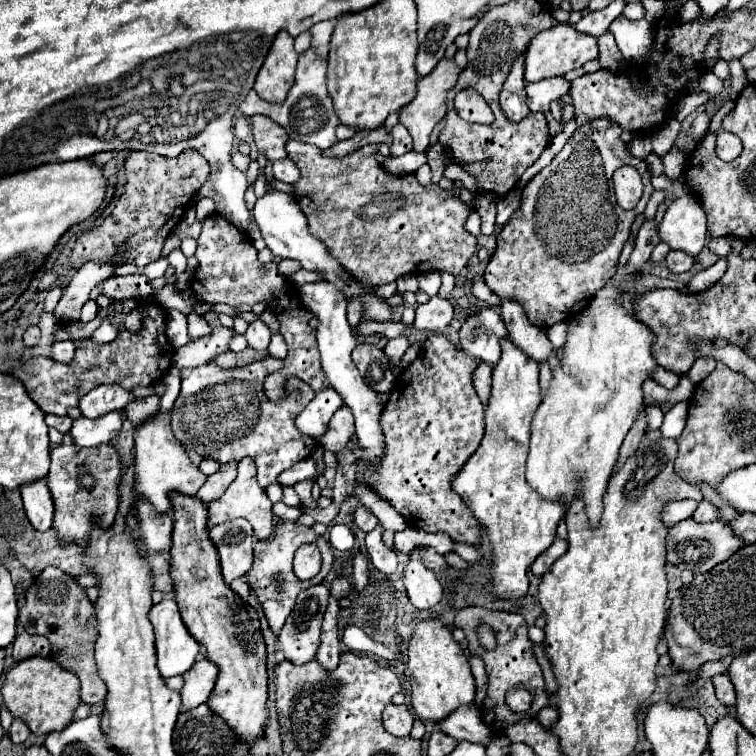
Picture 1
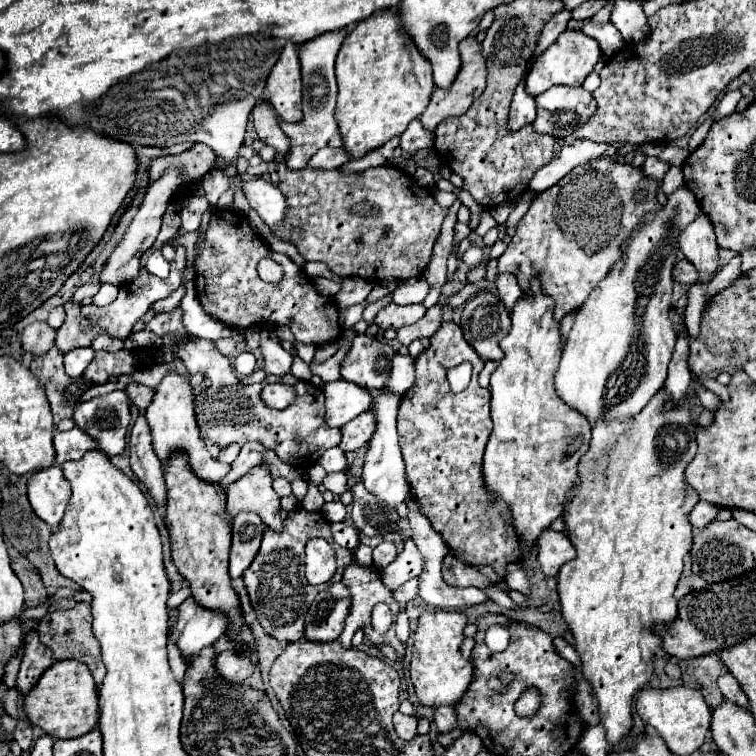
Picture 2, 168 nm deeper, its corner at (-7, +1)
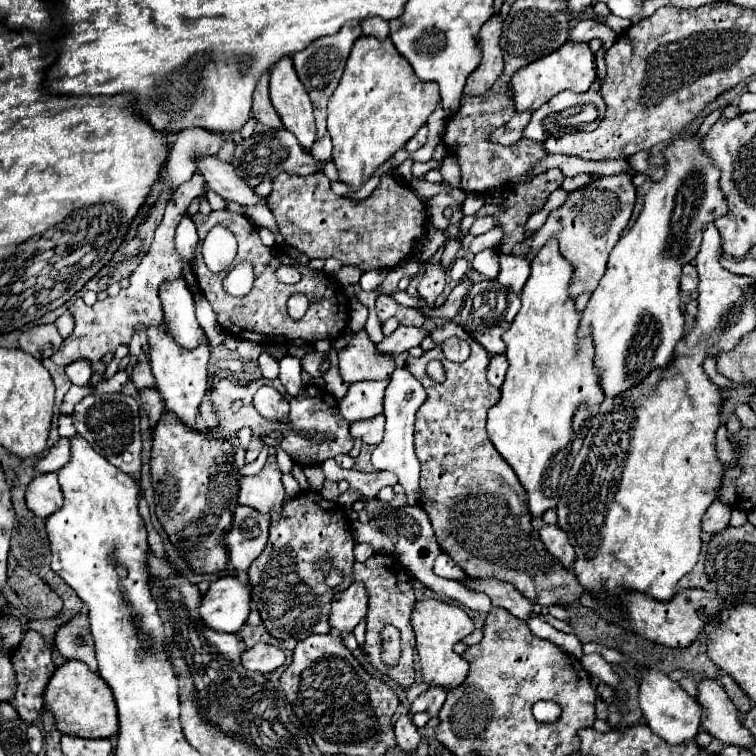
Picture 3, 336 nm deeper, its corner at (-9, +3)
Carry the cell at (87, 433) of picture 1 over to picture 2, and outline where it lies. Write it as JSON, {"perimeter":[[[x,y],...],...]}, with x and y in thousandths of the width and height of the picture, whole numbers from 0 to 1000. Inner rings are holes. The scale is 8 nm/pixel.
{"perimeter":[[[104,563],[89,569],[89,571],[73,571],[70,577],[75,614],[83,614],[86,608],[107,608],[112,598],[128,595],[126,579],[120,579],[112,569]]]}

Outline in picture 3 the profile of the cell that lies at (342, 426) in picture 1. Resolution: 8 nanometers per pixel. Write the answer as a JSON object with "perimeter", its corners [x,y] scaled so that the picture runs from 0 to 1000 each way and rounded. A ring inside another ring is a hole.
{"perimeter":[[[496,550],[488,556],[475,556],[464,561],[464,577],[480,582],[483,587],[501,587],[507,582],[507,571],[509,571],[509,550]]]}

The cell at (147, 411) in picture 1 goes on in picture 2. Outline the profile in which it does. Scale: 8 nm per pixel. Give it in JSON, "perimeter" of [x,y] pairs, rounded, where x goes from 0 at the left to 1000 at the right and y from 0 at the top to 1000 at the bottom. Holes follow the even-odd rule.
{"perimeter":[[[173,505],[165,519],[168,519],[171,529],[184,540],[184,545],[192,545],[192,540],[200,534],[200,529],[202,529],[202,524],[205,524],[205,516],[202,516],[202,513],[187,511],[187,508],[181,508],[181,505]]]}

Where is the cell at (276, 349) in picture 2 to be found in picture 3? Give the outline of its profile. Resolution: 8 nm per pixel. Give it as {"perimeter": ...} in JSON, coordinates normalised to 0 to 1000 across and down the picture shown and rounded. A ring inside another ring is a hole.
{"perimeter":[[[377,471],[369,481],[372,481],[372,492],[369,492],[372,508],[380,513],[380,519],[385,524],[396,524],[401,511],[403,511],[401,503],[398,503],[398,479],[396,479],[396,474]]]}

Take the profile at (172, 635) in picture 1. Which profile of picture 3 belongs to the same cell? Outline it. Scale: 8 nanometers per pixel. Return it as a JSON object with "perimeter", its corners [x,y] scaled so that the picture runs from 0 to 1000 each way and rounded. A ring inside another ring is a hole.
{"perimeter":[[[295,759],[279,770],[266,796],[266,817],[290,836],[316,836],[332,810],[332,778],[308,759]]]}

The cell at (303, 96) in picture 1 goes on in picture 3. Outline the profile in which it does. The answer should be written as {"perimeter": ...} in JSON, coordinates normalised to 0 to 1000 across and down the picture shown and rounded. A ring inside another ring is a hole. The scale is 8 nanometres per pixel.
{"perimeter":[[[459,29],[446,45],[440,45],[440,48],[425,48],[419,53],[414,53],[403,66],[390,69],[385,74],[388,87],[390,87],[390,95],[398,103],[401,114],[406,116],[406,122],[411,127],[411,135],[414,135],[414,143],[417,143],[419,183],[425,183],[433,175],[433,164],[430,164],[430,156],[433,156],[433,135],[435,135],[438,124],[443,122],[443,116],[448,111],[448,103],[454,98],[456,82],[462,77],[462,69],[464,69],[470,53],[478,50],[478,48],[480,48],[480,40],[478,40],[475,29]]]}

